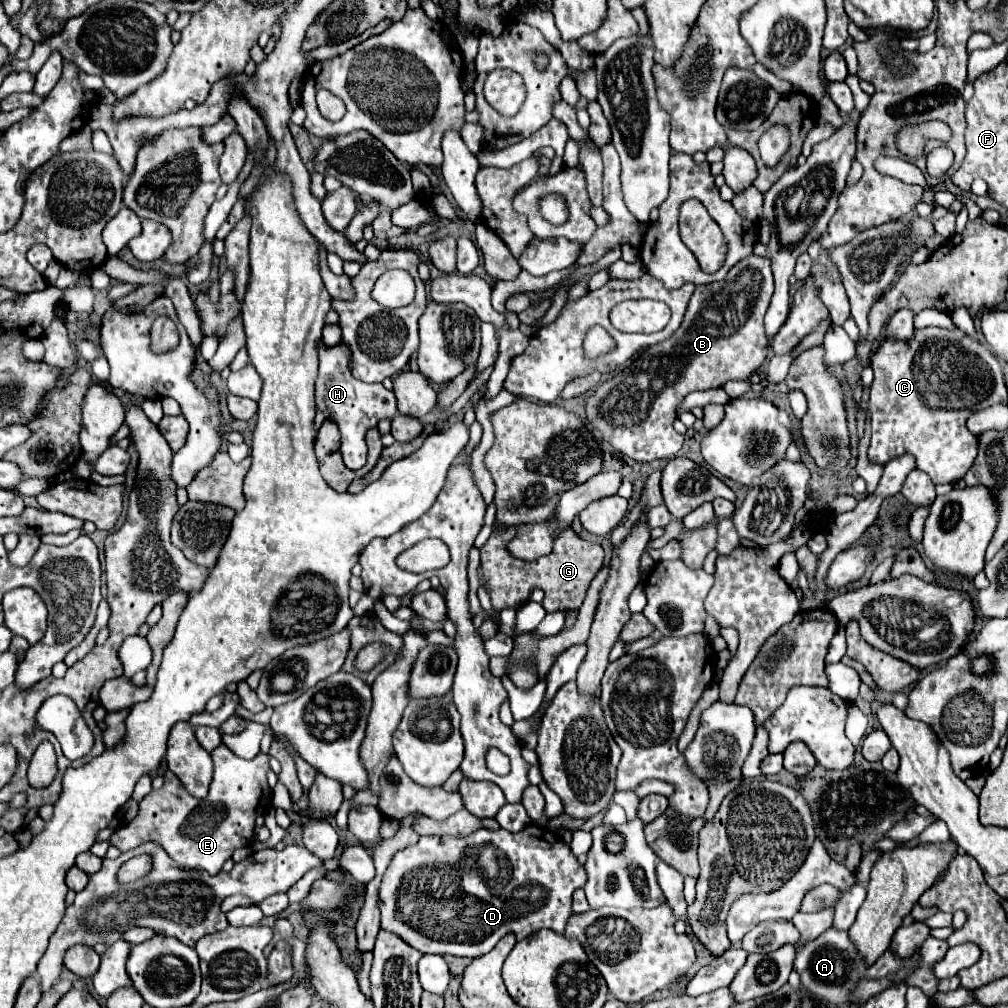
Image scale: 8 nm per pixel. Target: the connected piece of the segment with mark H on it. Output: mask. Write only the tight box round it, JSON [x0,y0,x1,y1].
[316,342,396,470]

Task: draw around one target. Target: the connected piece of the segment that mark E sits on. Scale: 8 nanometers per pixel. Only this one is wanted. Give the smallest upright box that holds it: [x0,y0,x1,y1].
[110,744,270,874]

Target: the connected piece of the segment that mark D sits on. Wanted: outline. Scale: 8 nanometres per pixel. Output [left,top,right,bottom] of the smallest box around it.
[380,824,586,958]

